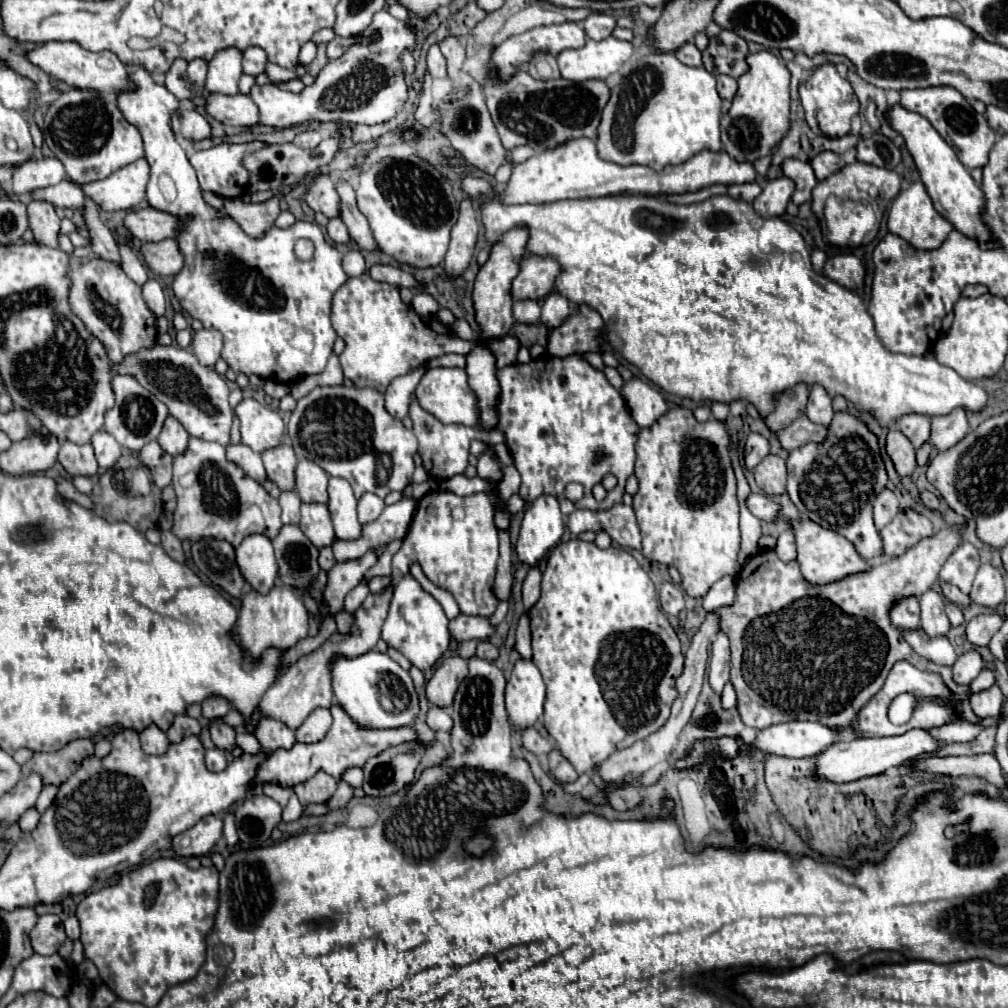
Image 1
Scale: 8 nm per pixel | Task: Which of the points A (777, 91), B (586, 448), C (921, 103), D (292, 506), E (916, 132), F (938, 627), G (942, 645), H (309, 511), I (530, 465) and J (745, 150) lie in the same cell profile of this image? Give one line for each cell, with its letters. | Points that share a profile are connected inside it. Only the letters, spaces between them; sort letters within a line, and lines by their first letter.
A J
B I
C
D
E
F
G
H

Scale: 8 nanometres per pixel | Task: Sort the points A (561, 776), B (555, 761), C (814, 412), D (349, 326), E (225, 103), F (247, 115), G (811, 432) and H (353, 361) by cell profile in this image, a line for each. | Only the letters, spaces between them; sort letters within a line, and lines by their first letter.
A B
C
D H
E F
G

